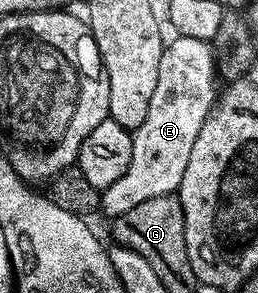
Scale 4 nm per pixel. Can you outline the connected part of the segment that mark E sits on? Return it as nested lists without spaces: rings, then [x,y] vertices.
[[[195,38],[174,40],[166,46],[163,57],[159,57],[159,77],[155,81],[155,93],[151,93],[147,118],[132,132],[131,165],[127,165],[127,173],[115,185],[101,192],[100,210],[106,211],[109,217],[127,213],[127,209],[135,209],[135,205],[151,197],[176,192],[183,181],[183,169],[187,169],[195,137],[199,137],[199,129],[203,129],[203,121],[213,109],[219,78],[214,71],[210,44]]]

